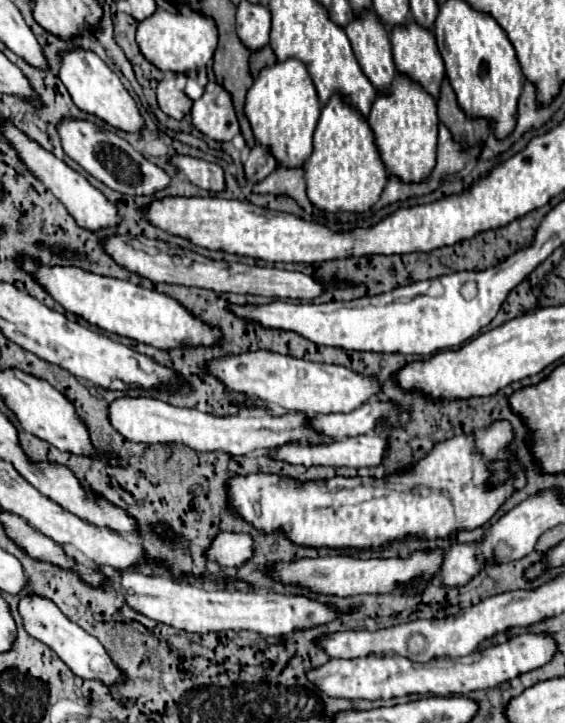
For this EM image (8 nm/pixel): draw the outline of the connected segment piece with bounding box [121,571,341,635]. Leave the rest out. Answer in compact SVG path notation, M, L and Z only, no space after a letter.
M127 571L121 579L125 601L135 611L155 619L159 623L171 625L183 631L211 633L211 631L257 631L261 635L281 635L281 631L303 631L341 617L337 607L327 607L317 599L305 595L281 595L263 591L229 591L219 587L203 587L193 583L179 583L169 577L143 575L139 571Z

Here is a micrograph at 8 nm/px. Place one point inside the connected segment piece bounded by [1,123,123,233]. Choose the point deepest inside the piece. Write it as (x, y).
(86, 204)

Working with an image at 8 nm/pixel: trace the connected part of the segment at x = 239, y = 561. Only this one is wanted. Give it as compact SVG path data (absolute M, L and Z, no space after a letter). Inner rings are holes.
M227 531L215 535L215 539L211 539L209 549L205 551L209 563L227 569L243 567L253 555L255 555L255 541L249 533L227 533Z

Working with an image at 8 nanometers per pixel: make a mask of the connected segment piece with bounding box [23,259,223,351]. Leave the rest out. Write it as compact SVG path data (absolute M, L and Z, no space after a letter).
M23 259L23 269L29 271L67 311L83 317L107 333L129 337L163 351L175 347L213 347L219 343L219 339L223 339L223 335L219 335L219 327L207 327L207 323L195 319L195 315L191 315L191 311L187 311L187 307L183 307L177 299L171 299L159 291L151 291L121 279L101 277L79 267L43 267L35 261Z

